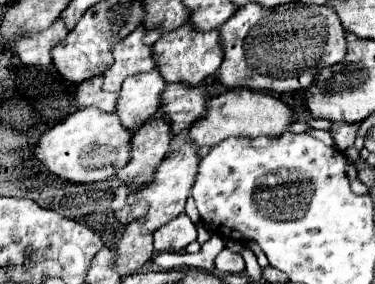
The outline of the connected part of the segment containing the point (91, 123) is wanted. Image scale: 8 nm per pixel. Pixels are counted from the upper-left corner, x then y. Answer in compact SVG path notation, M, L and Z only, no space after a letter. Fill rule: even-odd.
M82 108L46 130L36 142L34 156L64 180L78 184L98 182L112 178L114 172L130 160L130 138L132 134L118 122L116 112L102 114L98 108Z

